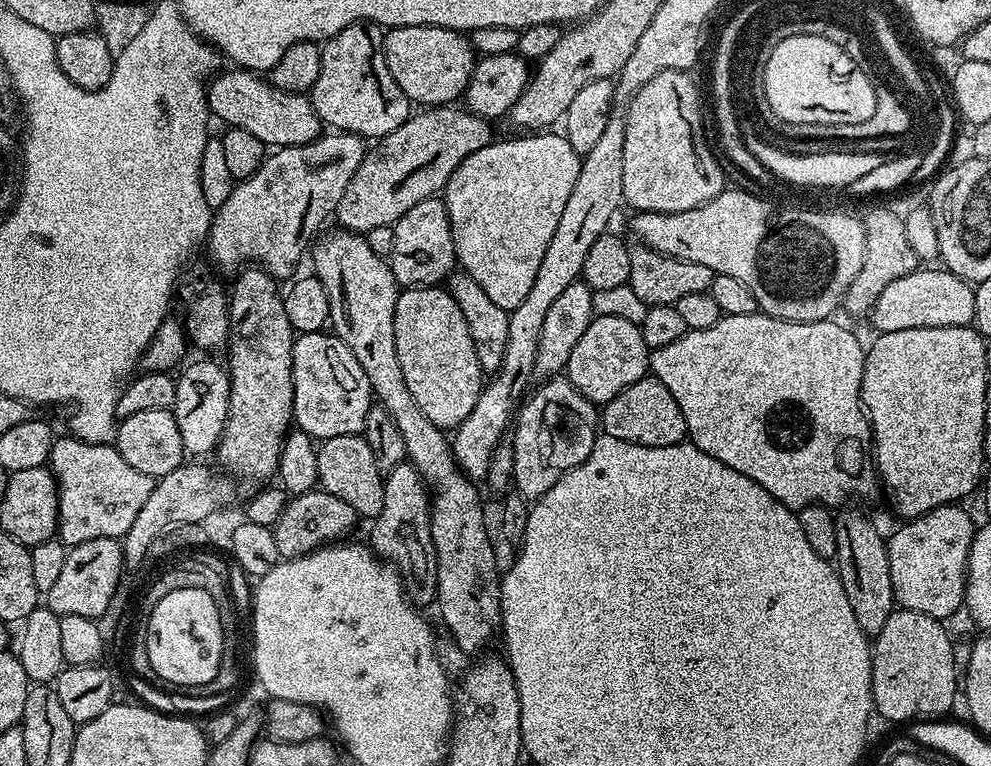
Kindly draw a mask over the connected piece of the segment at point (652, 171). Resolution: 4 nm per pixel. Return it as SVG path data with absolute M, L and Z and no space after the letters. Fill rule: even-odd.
M666 70L654 74L654 78L650 78L638 90L638 94L633 96L627 105L626 119L626 146L622 152L622 190L624 191L624 204L632 207L636 212L665 212L666 214L674 214L682 210L694 210L698 206L702 206L706 202L710 202L726 187L726 173L722 164L716 161L716 156L712 153L712 148L708 145L708 140L704 137L704 116L700 113L700 92L696 89L696 84L691 80L687 71L675 72L674 70Z

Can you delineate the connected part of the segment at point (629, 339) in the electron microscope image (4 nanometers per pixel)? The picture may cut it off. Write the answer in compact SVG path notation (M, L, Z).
M596 316L586 326L586 334L578 338L578 346L574 346L574 351L570 354L570 362L566 369L566 378L577 390L583 394L592 404L603 406L610 402L626 386L634 386L643 376L650 372L650 349L640 333L640 326L634 322L628 322L625 318Z

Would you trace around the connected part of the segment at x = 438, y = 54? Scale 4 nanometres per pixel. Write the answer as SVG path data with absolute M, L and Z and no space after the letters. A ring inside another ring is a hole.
M432 24L387 29L384 34L384 53L386 66L390 66L390 74L394 74L394 82L402 86L402 94L406 94L413 105L420 104L416 106L448 106L459 101L468 89L478 59L471 39L463 31L455 28L436 28Z

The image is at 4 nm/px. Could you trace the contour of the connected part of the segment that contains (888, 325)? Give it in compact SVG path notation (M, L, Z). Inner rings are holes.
M924 266L902 278L894 278L894 282L890 282L890 286L878 294L870 321L877 333L946 326L966 328L974 318L975 293L975 287L961 276L955 276L940 266Z

